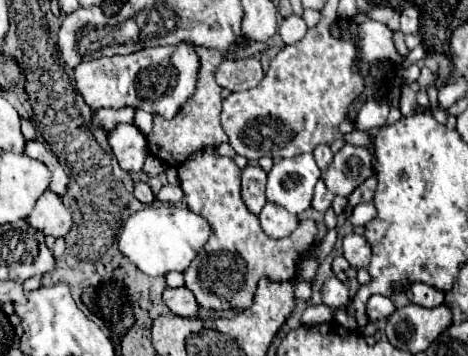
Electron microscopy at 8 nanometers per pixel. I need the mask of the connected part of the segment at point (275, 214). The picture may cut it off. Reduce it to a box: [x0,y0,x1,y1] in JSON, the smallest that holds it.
[259,203,299,239]

